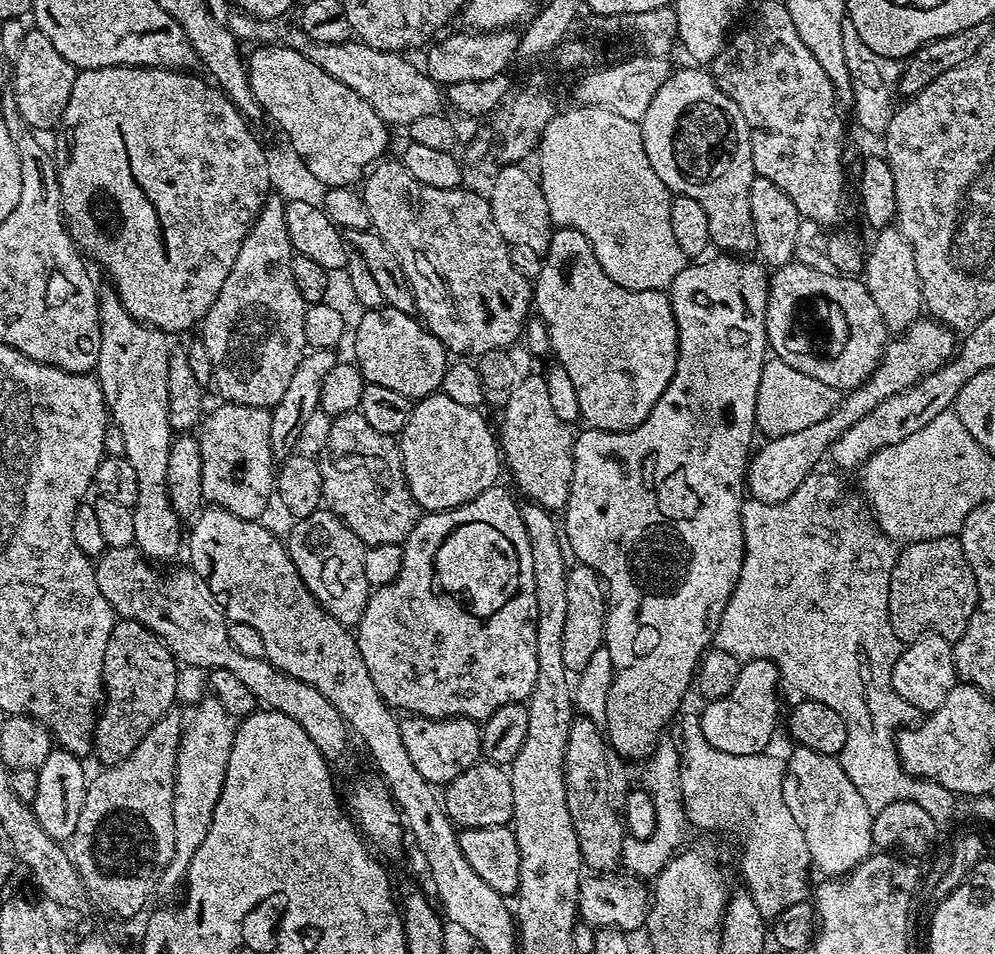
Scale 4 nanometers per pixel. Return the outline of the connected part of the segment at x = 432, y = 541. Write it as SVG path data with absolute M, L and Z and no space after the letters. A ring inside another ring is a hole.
M493 486L487 488L485 492L478 494L478 498L474 498L470 502L466 502L457 508L448 508L444 512L429 512L421 515L420 519L416 521L414 530L410 530L408 539L405 540L402 545L404 557L402 558L402 570L398 574L398 578L393 584L387 584L386 586L375 589L368 597L368 605L354 632L356 645L362 654L362 662L366 662L366 670L370 670L370 678L374 678L374 686L378 690L378 694L387 702L388 707L393 710L399 710L404 714L429 716L431 720L447 720L450 716L465 716L467 720L483 722L490 718L490 714L494 714L494 710L498 710L502 706L527 701L528 695L534 690L534 678L538 678L538 642L536 641L536 619L538 618L538 610L534 602L534 558L530 558L530 538L526 538L526 526L522 526L520 504L518 503L517 497L515 495L512 497L506 489L500 487L501 486ZM474 524L484 524L484 526L492 528L494 532L498 532L498 534L502 536L502 542L498 540L500 548L498 548L498 544L488 544L488 546L486 546L486 548L488 548L488 554L490 554L490 566L486 564L486 566L470 568L470 572L476 572L476 574L468 574L468 576L470 576L470 580L468 580L468 594L470 594L470 590L472 590L472 598L476 598L476 602L478 602L478 584L480 584L482 604L486 604L486 608L488 608L488 610L484 610L482 614L472 610L472 606L470 606L470 602L466 600L464 594L460 594L460 592L456 592L456 590L450 590L450 588L444 584L444 580L442 580L442 576L440 576L440 568L438 568L438 556L440 556L444 544L446 544L456 532L460 532L462 528L474 526ZM498 594L506 596L506 600L504 600L498 608L492 608L492 606L496 606L496 604L500 602L500 600L498 600Z

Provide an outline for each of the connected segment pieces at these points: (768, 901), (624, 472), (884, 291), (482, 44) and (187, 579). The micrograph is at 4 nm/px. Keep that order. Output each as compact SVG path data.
M699 715L681 719L680 740L680 789L684 799L684 815L687 823L696 828L725 828L728 832L740 835L740 844L744 847L744 858L740 868L744 871L746 891L754 898L754 906L766 918L775 918L782 910L789 908L794 902L805 899L808 892L808 872L810 861L806 838L800 829L797 813L780 797L780 791L786 784L786 764L776 756L761 754L759 756L739 756L726 754L710 742L702 734Z
M716 254L713 260L707 260L689 263L676 275L672 283L670 299L678 330L678 358L674 366L674 374L662 398L654 402L654 410L650 410L646 419L637 428L631 428L629 432L603 432L597 428L585 427L584 432L577 431L574 436L576 461L568 507L562 512L562 536L571 555L573 557L576 555L576 560L581 565L592 568L600 579L606 582L607 616L603 647L608 649L612 659L614 675L606 698L604 720L608 743L624 758L651 757L661 739L660 731L672 719L673 721L677 719L676 711L679 710L688 688L690 692L693 687L696 669L700 666L700 657L713 643L718 626L722 622L722 614L726 610L726 602L730 602L730 594L738 582L738 574L742 570L744 561L744 520L740 516L740 510L744 507L746 499L746 473L750 453L754 448L752 432L754 436L757 431L758 382L762 382L762 370L766 367L764 355L767 357L770 352L766 334L766 302L770 276L765 265L755 259L752 261L752 258L741 258L736 254Z
M895 226L879 229L875 236L872 249L869 247L866 252L862 279L870 290L870 298L874 298L882 313L882 322L886 322L889 333L899 334L921 319L924 308L924 295L920 292L918 270L914 266L914 250Z
M500 29L494 32L465 32L466 34L452 34L440 41L433 43L428 49L428 56L424 62L425 72L433 81L441 86L454 82L484 81L501 75L507 71L508 64L517 57L521 33L517 29Z
M135 545L107 549L94 567L98 590L117 617L146 626L164 641L177 663L234 672L251 690L257 703L298 722L328 763L335 764L347 754L352 734L337 708L309 683L287 675L264 658L247 658L234 650L229 638L229 623L195 572L186 568L166 574L158 572Z

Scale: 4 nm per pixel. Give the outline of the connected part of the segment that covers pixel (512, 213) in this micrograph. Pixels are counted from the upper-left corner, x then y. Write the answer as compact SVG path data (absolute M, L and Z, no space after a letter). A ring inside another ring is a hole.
M509 164L501 167L501 172L492 180L490 203L494 222L498 226L504 241L513 249L525 248L528 252L543 254L550 246L550 238L554 225L550 218L550 210L546 206L546 198L540 189L539 179L527 172L527 167Z

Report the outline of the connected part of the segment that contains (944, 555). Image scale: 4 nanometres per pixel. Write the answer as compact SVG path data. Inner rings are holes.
M956 536L905 543L899 549L890 574L888 621L892 635L904 646L930 634L958 641L966 626L970 626L979 597L974 570L970 570L966 550Z

